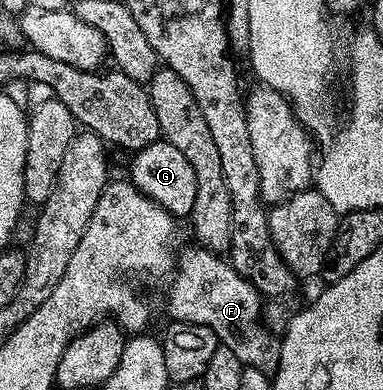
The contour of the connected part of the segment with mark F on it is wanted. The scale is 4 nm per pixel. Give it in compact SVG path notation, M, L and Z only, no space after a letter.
M202 246L187 248L178 253L177 267L170 277L171 289L167 292L167 312L172 317L172 321L180 324L204 324L217 334L220 345L233 354L249 368L256 368L268 374L274 373L279 366L279 340L271 337L265 329L259 325L259 303L261 297L244 276L237 274L235 268L222 255L208 252Z

